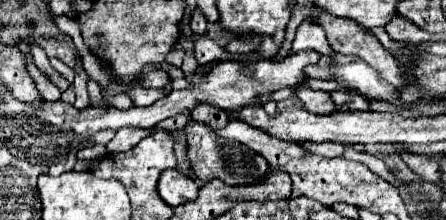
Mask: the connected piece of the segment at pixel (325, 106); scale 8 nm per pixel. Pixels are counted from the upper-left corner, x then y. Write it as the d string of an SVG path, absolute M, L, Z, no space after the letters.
M300 87L300 89L296 91L296 97L304 103L306 111L310 111L310 113L330 115L330 111L336 111L336 105L334 105L330 93L324 93L324 91L312 91L312 89Z

